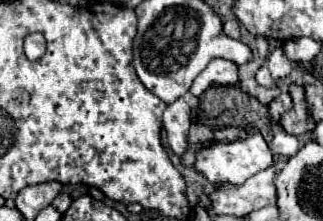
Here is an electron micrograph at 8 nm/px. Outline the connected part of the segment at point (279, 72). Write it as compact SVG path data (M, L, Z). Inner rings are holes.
M277 47L277 49L273 49L269 53L267 67L269 67L273 79L285 79L291 73L291 69L293 69L291 67L291 61L287 59L287 55L285 55L285 51L281 47Z

